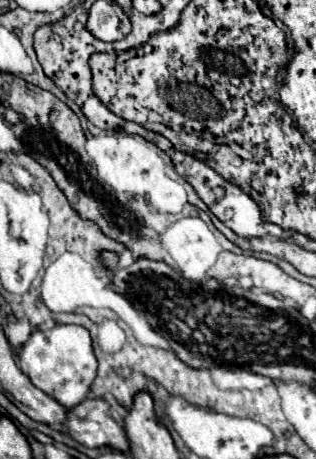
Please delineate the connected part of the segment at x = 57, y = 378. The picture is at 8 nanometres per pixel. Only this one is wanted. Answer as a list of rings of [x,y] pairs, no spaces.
[[[55,325],[45,331],[37,329],[19,351],[19,367],[37,389],[51,395],[63,407],[73,409],[73,405],[87,399],[97,375],[97,357],[93,353],[91,335],[81,325]]]

